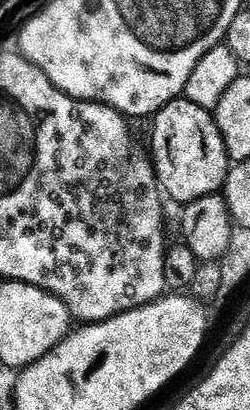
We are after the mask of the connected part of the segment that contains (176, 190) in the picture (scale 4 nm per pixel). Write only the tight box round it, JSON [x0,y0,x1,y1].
[151,97,231,205]

